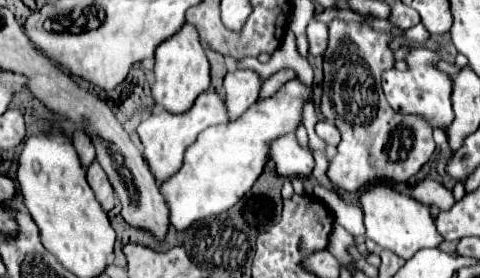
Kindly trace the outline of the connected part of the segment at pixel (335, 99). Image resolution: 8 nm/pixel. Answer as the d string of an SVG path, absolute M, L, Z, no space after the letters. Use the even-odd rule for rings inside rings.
M330 21L328 29L330 29L330 39L328 39L328 49L324 51L324 81L322 81L320 111L328 121L332 121L338 127L342 135L338 153L328 167L328 179L332 181L334 187L348 193L358 193L360 189L378 181L398 183L410 179L430 159L436 145L432 141L430 125L426 125L422 119L416 119L414 115L396 113L382 95L380 75L382 71L394 65L392 51L388 49L388 41L392 39L392 35L386 31L376 31L368 25L344 23L344 21Z

